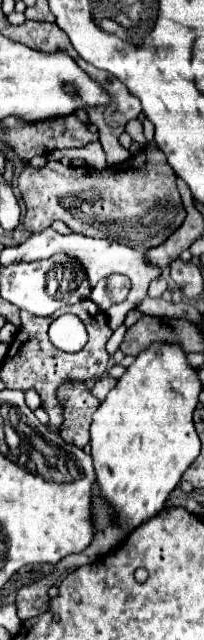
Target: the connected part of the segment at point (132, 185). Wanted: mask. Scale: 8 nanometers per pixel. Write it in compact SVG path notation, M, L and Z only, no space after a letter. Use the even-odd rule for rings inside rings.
M149 142L147 148L117 166L107 166L105 170L87 168L91 166L79 170L49 160L45 168L35 170L33 166L27 166L21 172L17 186L27 206L23 228L29 234L43 232L55 220L61 220L73 232L93 238L111 238L137 252L147 252L163 244L183 224L185 208L177 190L177 176L171 172L155 142ZM83 178L89 178L87 184L83 184ZM85 186L89 188L87 194L83 194Z

